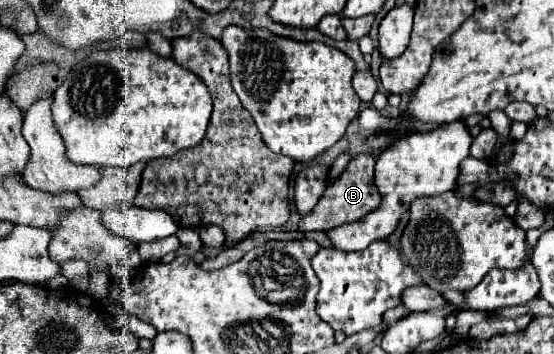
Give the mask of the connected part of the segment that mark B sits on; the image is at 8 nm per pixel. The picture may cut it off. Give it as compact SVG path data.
M370 153L356 155L348 163L344 173L330 183L330 187L326 189L326 193L322 195L314 211L298 223L298 229L300 231L330 231L338 225L354 223L362 219L364 215L368 215L368 211L376 211L376 207L382 203L382 195L378 187L374 187L374 163L376 163L376 157Z

